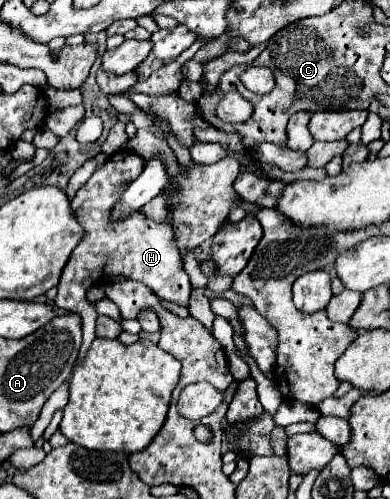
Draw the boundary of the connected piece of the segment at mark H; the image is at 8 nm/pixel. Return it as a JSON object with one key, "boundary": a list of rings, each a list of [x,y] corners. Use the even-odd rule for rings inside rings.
{"boundary":[[[118,151],[110,155],[110,159],[94,171],[88,183],[74,195],[72,211],[84,225],[84,239],[72,251],[68,265],[64,267],[62,279],[58,283],[58,295],[54,303],[59,308],[80,315],[82,320],[82,347],[78,353],[76,365],[80,365],[88,353],[88,349],[96,338],[97,312],[92,303],[86,299],[86,291],[92,285],[106,283],[106,279],[126,277],[132,281],[140,281],[148,285],[158,297],[178,303],[182,307],[190,305],[190,281],[184,271],[180,251],[176,251],[176,243],[172,243],[172,227],[168,223],[156,223],[148,219],[142,211],[132,211],[128,219],[120,219],[120,223],[108,223],[108,211],[112,211],[112,203],[120,199],[126,187],[138,179],[144,167],[144,159],[130,151]]]}

